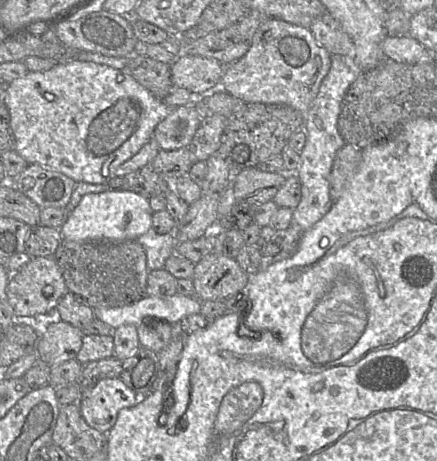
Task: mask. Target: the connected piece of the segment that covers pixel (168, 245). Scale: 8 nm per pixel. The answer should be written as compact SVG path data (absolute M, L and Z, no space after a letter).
M150 228L137 240L145 249L148 271L164 268L166 260L175 253L176 239L173 233L157 234Z

